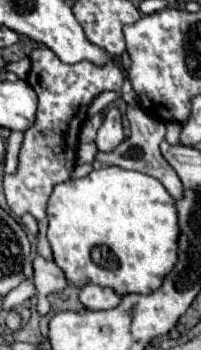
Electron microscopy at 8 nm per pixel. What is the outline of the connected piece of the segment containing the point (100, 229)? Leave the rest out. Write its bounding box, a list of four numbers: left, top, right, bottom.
[48,167,178,295]

